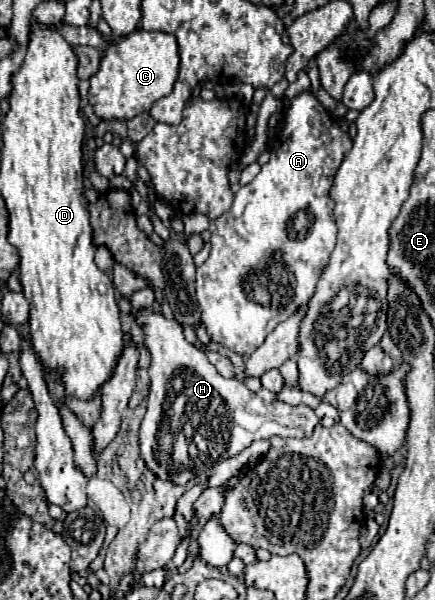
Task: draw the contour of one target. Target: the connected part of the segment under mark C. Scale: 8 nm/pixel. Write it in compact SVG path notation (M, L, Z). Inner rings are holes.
M136 30L122 40L114 40L100 60L100 68L90 76L88 102L102 120L130 120L148 112L152 104L172 92L178 76L178 44L172 34Z

